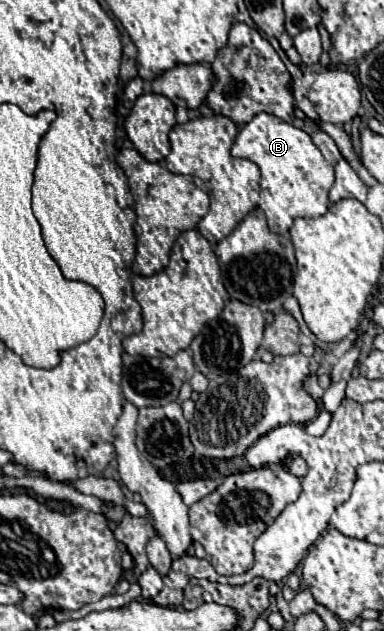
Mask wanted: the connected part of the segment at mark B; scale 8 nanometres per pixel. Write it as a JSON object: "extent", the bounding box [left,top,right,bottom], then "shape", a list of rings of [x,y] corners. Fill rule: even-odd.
{"extent":[231,114,333,234],"shape":[[[257,114],[245,124],[231,148],[237,158],[255,162],[261,170],[261,202],[259,208],[265,212],[269,230],[275,234],[287,234],[295,218],[317,218],[329,208],[329,188],[333,186],[333,166],[325,162],[311,136],[293,124],[273,116]]]}

